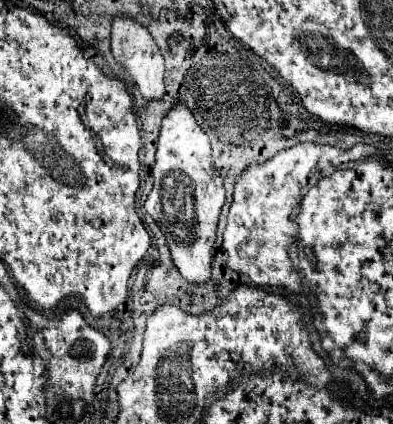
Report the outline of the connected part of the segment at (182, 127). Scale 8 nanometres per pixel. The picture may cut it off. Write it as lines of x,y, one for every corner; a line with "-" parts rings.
174,106
162,120
156,164
152,168
154,188
148,194
144,208
162,230
180,276
190,284
210,280
216,226
224,204
224,186
210,152
210,142
196,124
192,112
184,106

